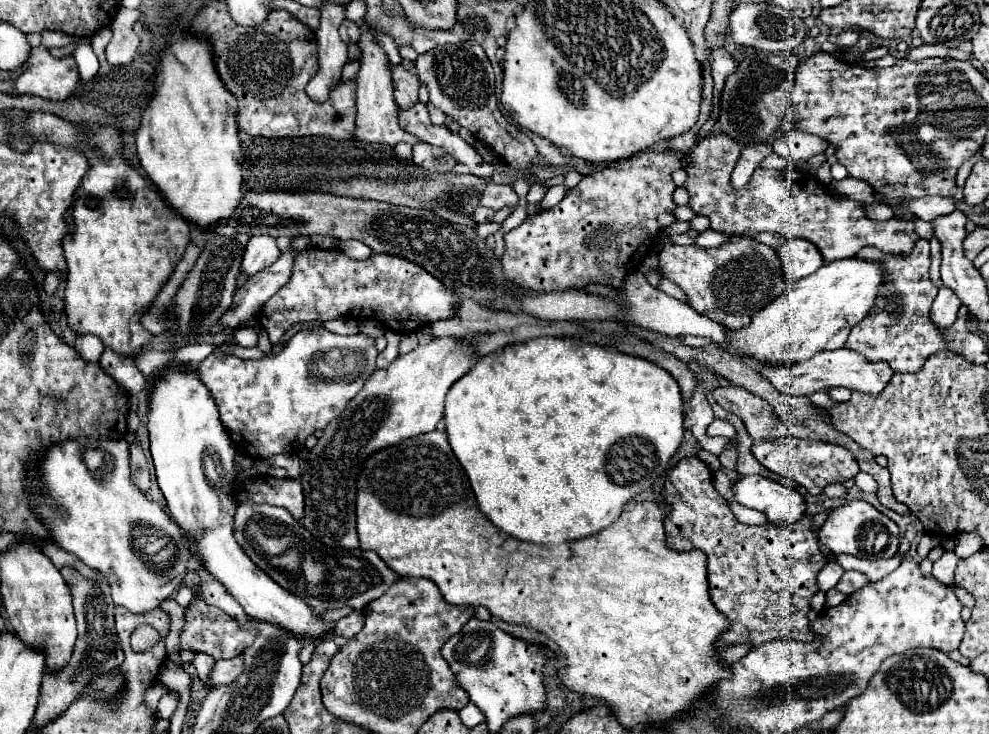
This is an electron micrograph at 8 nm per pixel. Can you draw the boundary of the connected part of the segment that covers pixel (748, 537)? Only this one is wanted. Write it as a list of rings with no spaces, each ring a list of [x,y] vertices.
[[[698,456],[680,460],[666,478],[664,484],[664,500],[670,508],[664,518],[666,530],[666,546],[676,552],[702,550],[708,556],[708,582],[710,582],[710,598],[714,606],[728,618],[730,626],[720,634],[716,648],[750,644],[752,648],[762,646],[764,642],[774,640],[798,640],[798,642],[816,642],[818,634],[810,630],[810,600],[820,592],[818,588],[818,572],[828,564],[818,538],[812,526],[812,516],[804,514],[792,526],[748,526],[738,522],[738,518],[728,508],[726,498],[722,498],[714,488],[714,474],[706,462]]]

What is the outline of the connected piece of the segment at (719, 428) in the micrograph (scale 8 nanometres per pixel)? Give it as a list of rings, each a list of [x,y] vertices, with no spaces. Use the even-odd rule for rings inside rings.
[[[714,418],[714,420],[712,420],[712,424],[708,426],[706,434],[708,434],[710,438],[714,438],[714,436],[724,436],[724,438],[728,438],[728,440],[732,440],[732,438],[736,436],[734,426],[732,426],[728,420],[720,420],[720,418]]]

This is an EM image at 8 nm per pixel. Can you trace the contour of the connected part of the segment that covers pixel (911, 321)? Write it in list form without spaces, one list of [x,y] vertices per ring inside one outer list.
[[[918,240],[910,254],[885,254],[874,246],[858,252],[860,258],[876,258],[880,262],[894,262],[888,272],[888,282],[880,288],[880,298],[876,300],[876,310],[864,318],[864,322],[852,328],[846,340],[846,348],[860,352],[868,360],[884,360],[894,372],[916,372],[924,366],[930,354],[946,350],[942,340],[942,330],[930,320],[930,306],[938,294],[938,288],[928,278],[930,268],[930,244],[928,240]]]

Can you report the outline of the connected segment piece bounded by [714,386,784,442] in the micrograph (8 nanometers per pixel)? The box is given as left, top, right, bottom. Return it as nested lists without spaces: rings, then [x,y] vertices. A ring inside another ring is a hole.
[[[738,386],[716,388],[714,400],[722,408],[726,408],[742,418],[742,422],[754,442],[764,442],[768,438],[784,436],[784,422],[776,416],[774,408],[766,400],[754,396],[752,392],[738,388]]]

